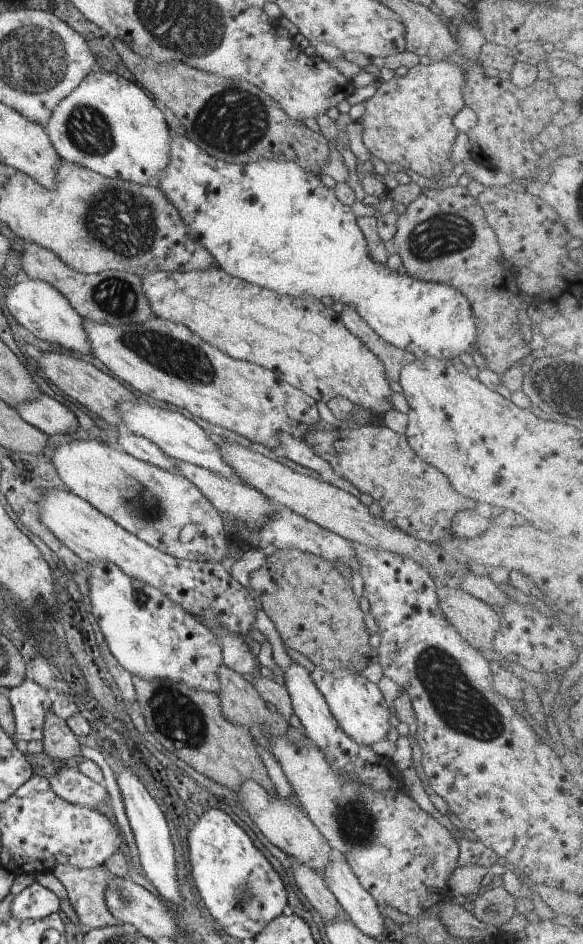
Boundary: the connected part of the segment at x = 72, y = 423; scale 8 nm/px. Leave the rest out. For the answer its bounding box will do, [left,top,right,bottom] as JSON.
[17,393,80,436]

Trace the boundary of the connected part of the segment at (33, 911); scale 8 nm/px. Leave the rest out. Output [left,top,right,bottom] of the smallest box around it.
[10,882,59,920]

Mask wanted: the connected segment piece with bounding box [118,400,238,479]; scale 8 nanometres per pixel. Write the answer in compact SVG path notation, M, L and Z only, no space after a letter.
M143 400L122 402L122 404L118 405L118 412L120 412L120 418L122 418L123 430L152 440L162 452L177 461L195 464L200 468L204 468L204 470L220 474L224 478L238 478L236 470L232 470L232 466L228 462L224 462L224 458L220 454L218 440L202 429L195 421L184 417L180 412L166 410L166 408L159 408L158 406L150 406Z

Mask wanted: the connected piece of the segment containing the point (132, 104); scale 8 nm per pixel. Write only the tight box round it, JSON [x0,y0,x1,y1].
[45,70,172,187]

